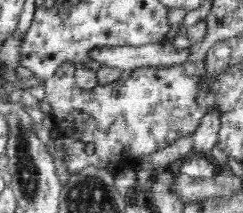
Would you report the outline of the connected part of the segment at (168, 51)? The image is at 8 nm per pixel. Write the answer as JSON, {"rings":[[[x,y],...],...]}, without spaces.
{"rings":[[[169,40],[141,47],[104,45],[88,51],[88,59],[99,65],[113,67],[120,71],[149,65],[170,66],[183,63],[188,56],[188,48],[177,49]]]}

